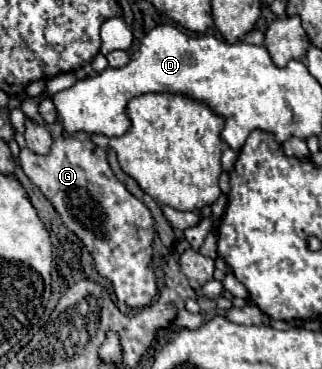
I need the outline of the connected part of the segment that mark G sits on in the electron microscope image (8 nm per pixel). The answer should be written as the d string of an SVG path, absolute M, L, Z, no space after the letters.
M72 136L58 138L48 156L38 156L32 150L22 148L20 166L60 214L64 226L82 240L94 258L98 274L112 282L116 298L128 308L148 306L158 294L158 280L152 270L154 218L114 176L106 150L92 140L80 142Z

